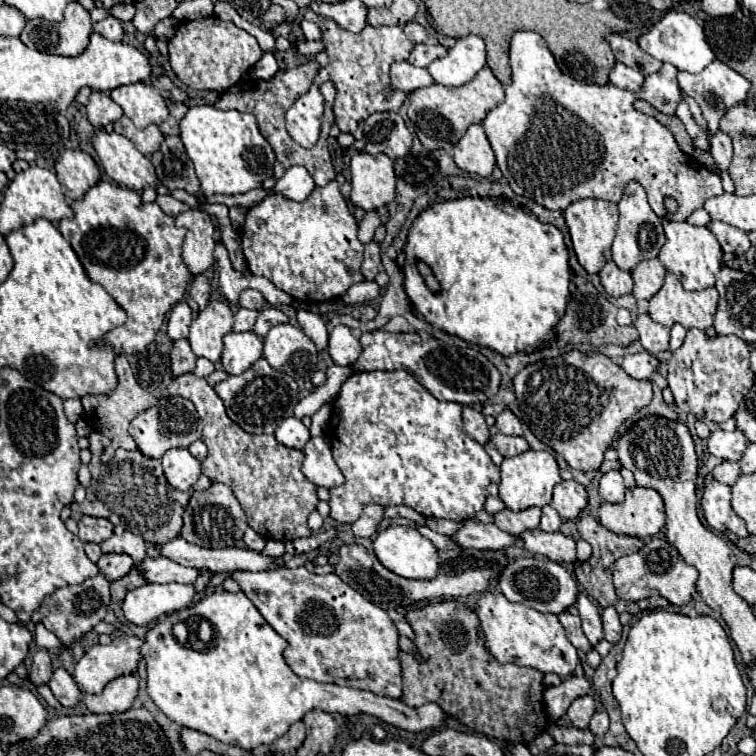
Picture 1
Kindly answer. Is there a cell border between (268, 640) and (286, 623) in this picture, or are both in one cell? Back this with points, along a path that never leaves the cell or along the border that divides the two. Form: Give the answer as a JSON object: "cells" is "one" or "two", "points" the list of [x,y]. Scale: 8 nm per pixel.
{"cells":"two","points":[[252,602],[263,616],[263,619],[287,641],[288,645],[283,655],[287,665],[291,667],[293,672]]}

